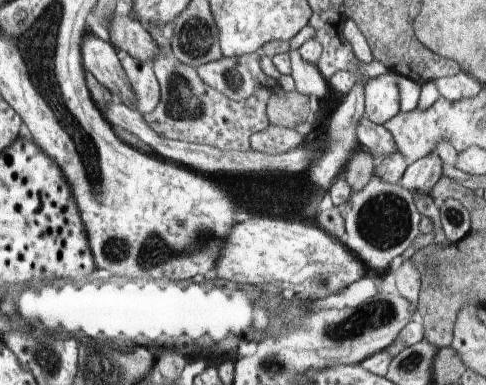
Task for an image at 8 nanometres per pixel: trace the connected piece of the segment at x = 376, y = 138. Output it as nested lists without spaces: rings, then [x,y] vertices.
[[[363,116],[356,124],[356,138],[361,147],[370,150],[375,158],[384,159],[397,150],[390,132],[383,125],[374,124]]]

